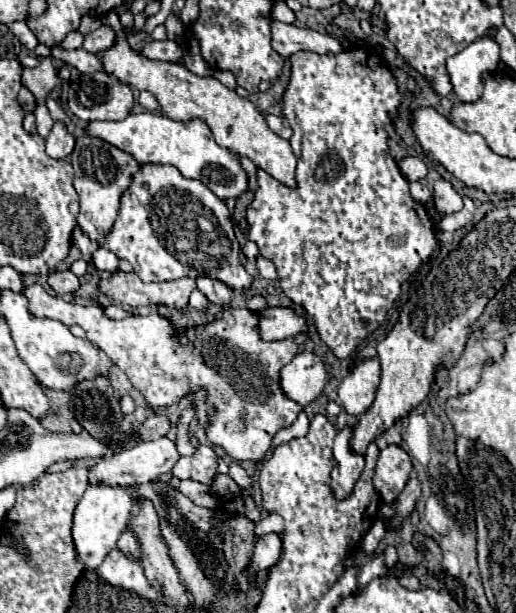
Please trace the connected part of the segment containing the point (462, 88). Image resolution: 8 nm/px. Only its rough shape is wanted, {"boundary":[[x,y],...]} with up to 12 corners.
{"boundary":[[493,38],[447,60],[453,94],[477,102],[499,64]]}

